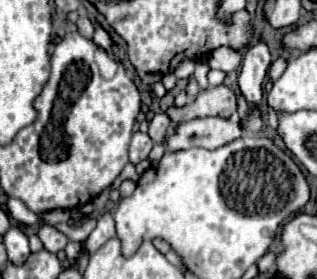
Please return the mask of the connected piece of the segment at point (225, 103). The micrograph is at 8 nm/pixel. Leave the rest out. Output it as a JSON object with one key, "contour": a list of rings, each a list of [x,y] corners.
{"contour":[[[217,85],[199,91],[195,101],[187,103],[185,107],[169,107],[165,111],[173,123],[181,121],[191,121],[195,117],[209,117],[209,115],[219,115],[219,117],[231,117],[237,113],[237,101],[235,93],[227,85]]]}

